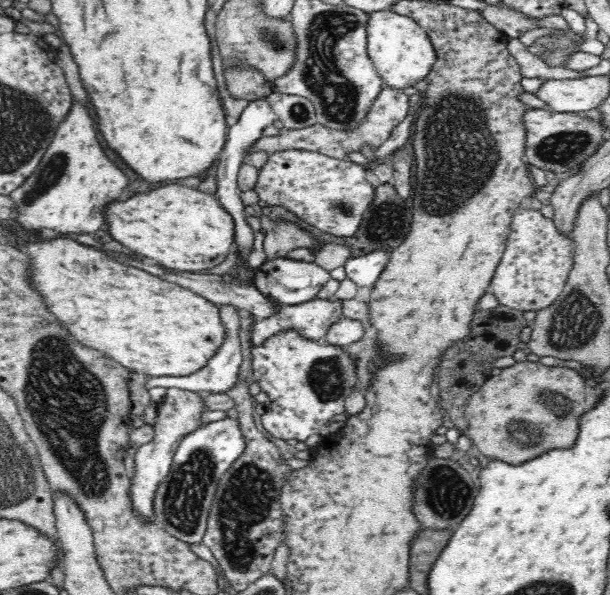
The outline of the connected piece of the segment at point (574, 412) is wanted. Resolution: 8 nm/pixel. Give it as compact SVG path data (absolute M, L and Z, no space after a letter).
M524 360L501 369L501 373L493 375L474 393L466 404L465 416L469 427L464 431L479 449L480 453L494 457L509 464L522 465L538 457L550 449L570 449L576 443L580 433L580 418L588 411L584 405L586 379L589 378L589 367L582 366L585 374L566 366L546 366L539 362Z

